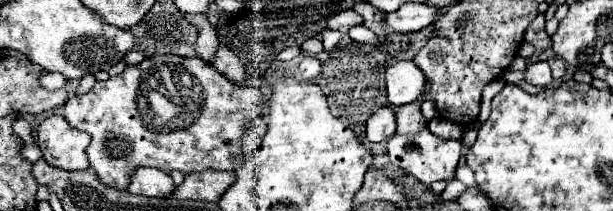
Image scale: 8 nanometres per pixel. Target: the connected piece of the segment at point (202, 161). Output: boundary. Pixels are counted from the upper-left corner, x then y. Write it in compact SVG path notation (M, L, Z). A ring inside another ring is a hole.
M155 55L143 59L139 65L127 65L125 71L115 77L97 81L83 95L71 95L63 105L63 115L73 127L91 135L87 159L99 181L117 191L127 191L129 179L137 167L157 167L165 173L177 169L185 175L205 169L235 171L243 163L241 137L245 125L261 115L257 103L263 103L265 113L261 89L233 85L219 71L215 71L213 65L201 61L199 57Z

